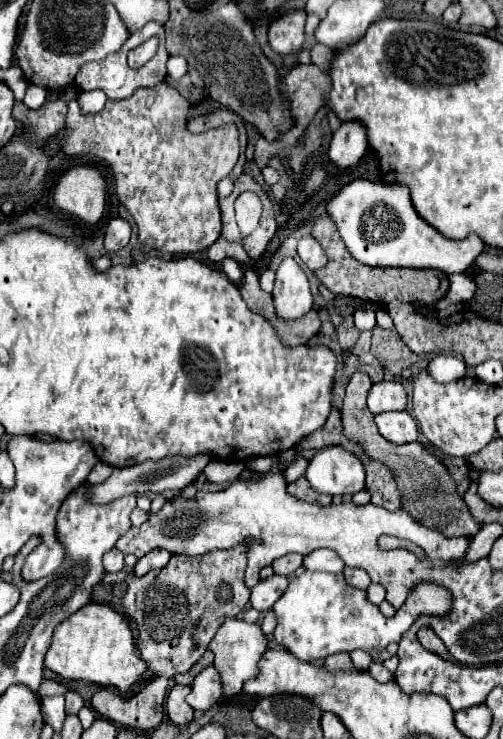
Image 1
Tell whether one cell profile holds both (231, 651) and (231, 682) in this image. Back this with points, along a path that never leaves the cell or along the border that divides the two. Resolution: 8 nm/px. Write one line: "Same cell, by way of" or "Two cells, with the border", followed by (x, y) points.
Same cell, by way of (225, 666)

